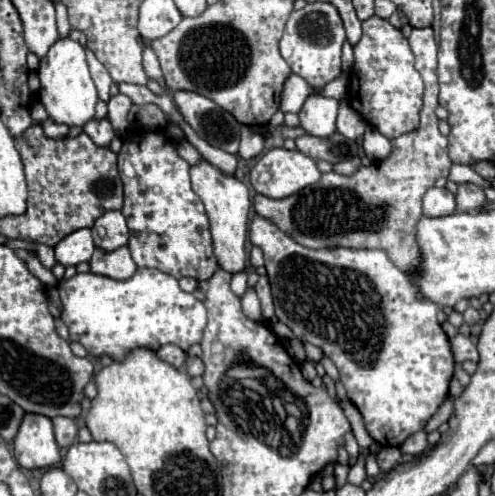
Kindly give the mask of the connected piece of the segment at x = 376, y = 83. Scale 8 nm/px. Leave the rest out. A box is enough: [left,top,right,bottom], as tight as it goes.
[350,15,424,139]

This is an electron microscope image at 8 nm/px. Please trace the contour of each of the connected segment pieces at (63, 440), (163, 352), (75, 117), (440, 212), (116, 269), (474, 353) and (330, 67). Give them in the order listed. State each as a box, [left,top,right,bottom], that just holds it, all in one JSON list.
[[52,417,78,449],[158,345,186,369],[38,39,98,127],[424,187,456,217],[90,247,138,281],[450,333,478,363],[280,3,346,85]]

